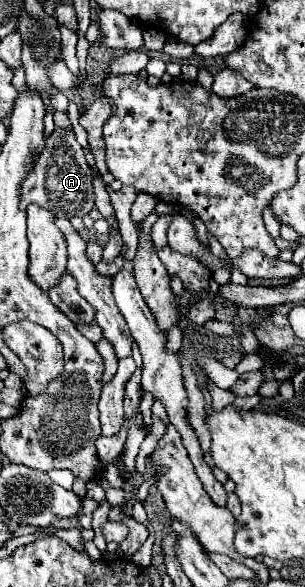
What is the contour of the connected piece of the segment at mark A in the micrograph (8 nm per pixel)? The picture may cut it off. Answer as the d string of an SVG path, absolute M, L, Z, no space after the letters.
M54 128L52 134L46 138L46 146L42 156L36 160L34 170L24 180L22 186L22 210L26 210L28 204L38 204L50 212L54 212L56 218L72 218L72 216L86 216L96 202L94 194L94 174L90 170L92 166L86 160L84 148L78 144L76 134L66 128Z

